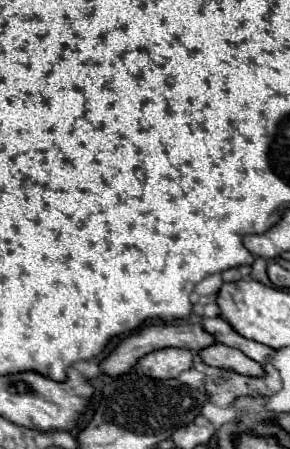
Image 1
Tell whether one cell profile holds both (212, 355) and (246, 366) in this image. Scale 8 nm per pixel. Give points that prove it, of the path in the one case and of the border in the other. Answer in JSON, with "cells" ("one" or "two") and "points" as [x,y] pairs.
{"cells":"one","points":[[229,362]]}

